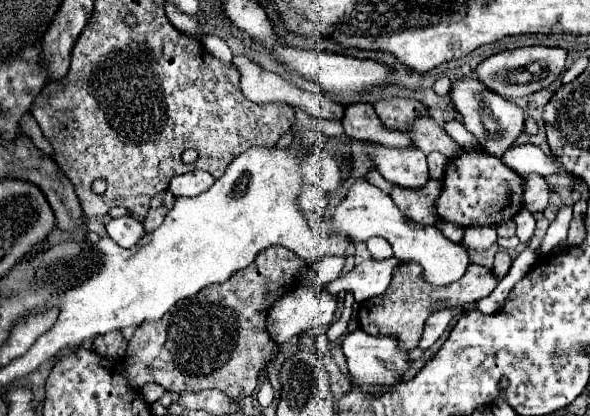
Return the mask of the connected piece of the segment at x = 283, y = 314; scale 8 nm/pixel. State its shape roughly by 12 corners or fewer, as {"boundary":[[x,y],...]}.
{"boundary":[[328,284],[298,286],[270,310],[276,344],[330,326],[338,294]]}

